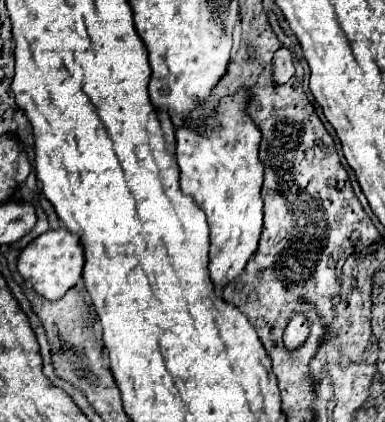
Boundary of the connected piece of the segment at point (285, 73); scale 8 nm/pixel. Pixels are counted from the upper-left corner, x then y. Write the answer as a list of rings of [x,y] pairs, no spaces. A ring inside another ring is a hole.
[[[279,48],[273,56],[273,82],[275,84],[285,84],[293,76],[293,60],[291,52],[287,48]]]

